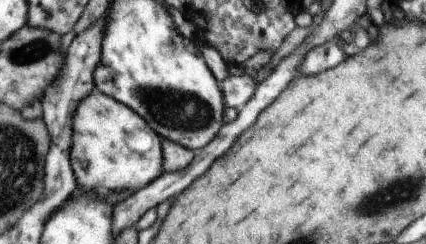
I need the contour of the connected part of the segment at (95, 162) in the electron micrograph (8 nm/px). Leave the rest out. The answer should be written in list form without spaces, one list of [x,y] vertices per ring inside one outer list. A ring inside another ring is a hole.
[[[94,90],[76,108],[72,122],[72,170],[80,186],[102,188],[110,192],[140,190],[163,171],[161,137],[129,106]],[[90,166],[90,174],[88,174]]]

